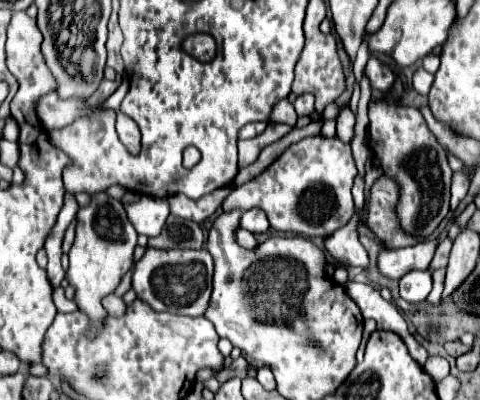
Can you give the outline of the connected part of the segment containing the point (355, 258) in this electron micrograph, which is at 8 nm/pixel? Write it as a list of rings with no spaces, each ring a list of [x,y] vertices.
[[[355,203],[355,215],[351,217],[351,221],[331,233],[331,237],[325,239],[325,251],[341,265],[359,265],[359,267],[367,267],[369,259],[367,259],[367,251],[365,247],[359,243],[359,233],[357,233],[357,223],[359,223],[359,203]]]

